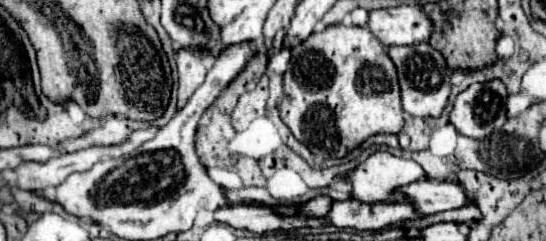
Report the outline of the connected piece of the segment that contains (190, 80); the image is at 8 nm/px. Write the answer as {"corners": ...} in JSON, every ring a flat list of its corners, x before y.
{"corners":[[186,49,176,51,176,63,178,63,178,75,180,75,180,87,178,87,178,109,192,97,194,89,202,85,206,79,206,69,202,65,202,59]]}

